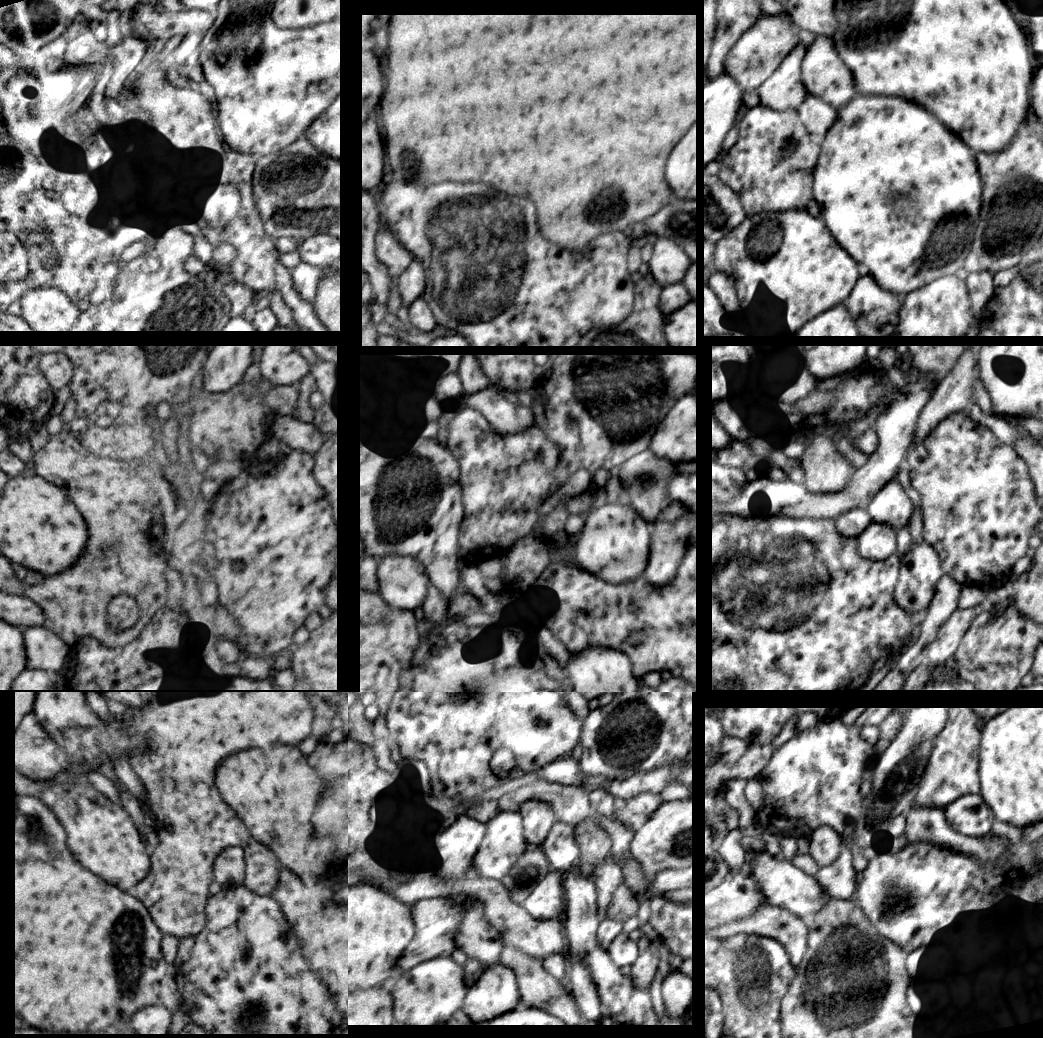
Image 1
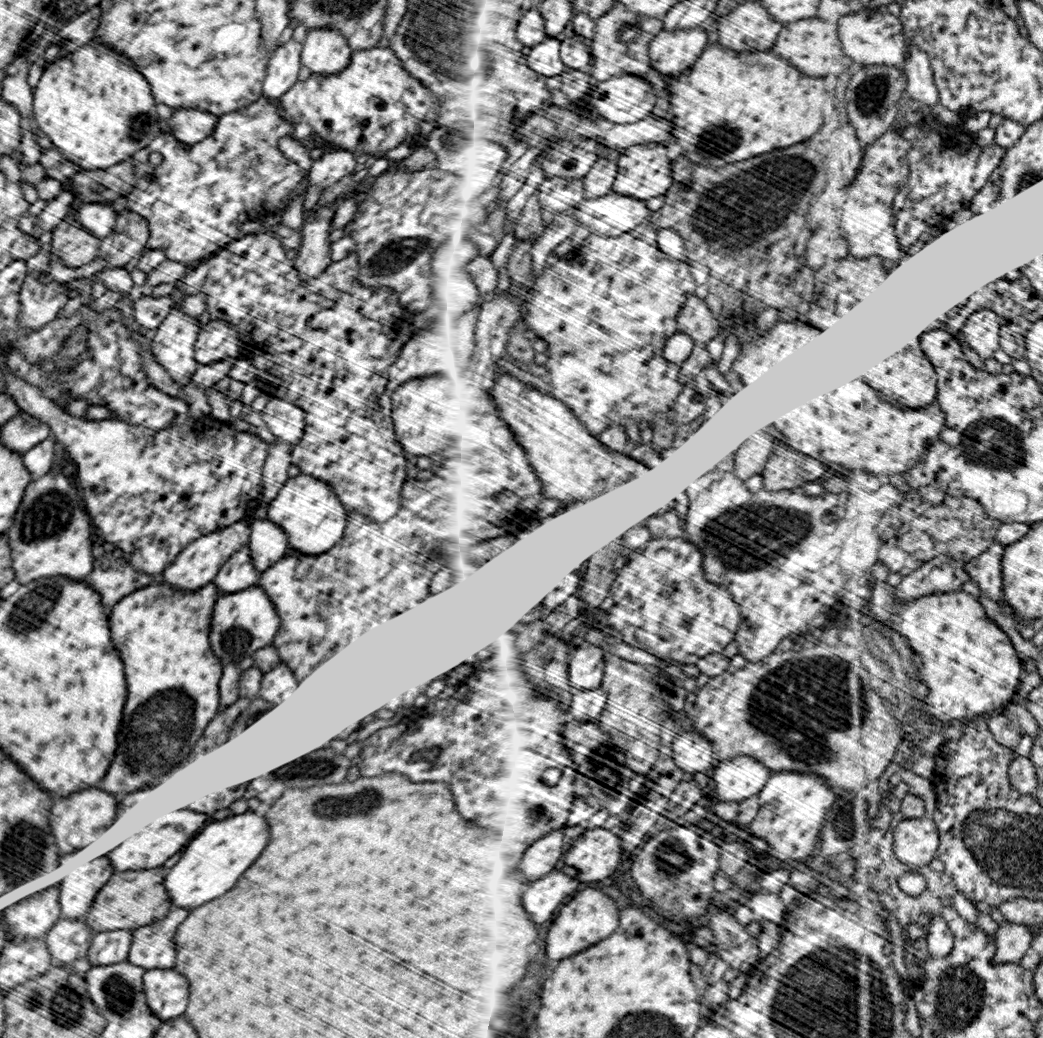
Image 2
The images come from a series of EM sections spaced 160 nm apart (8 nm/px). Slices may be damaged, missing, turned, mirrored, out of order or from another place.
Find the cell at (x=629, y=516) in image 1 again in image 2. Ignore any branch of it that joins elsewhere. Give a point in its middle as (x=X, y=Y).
(x=423, y=408)

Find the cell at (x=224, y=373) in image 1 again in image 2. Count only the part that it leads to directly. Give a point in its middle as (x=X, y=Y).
(x=735, y=780)

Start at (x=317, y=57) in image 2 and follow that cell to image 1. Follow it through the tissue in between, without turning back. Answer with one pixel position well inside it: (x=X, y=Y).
(x=785, y=884)

